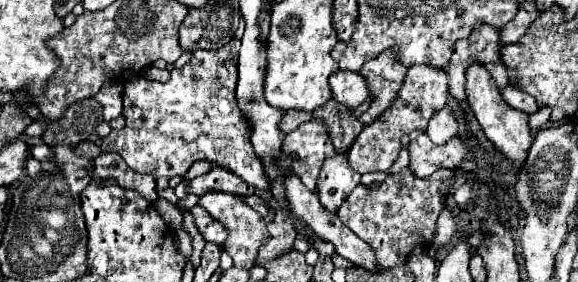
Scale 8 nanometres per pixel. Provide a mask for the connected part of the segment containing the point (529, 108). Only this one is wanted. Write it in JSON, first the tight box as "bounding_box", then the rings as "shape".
{"bounding_box":[503,86,539,114],"shape":[[[507,86],[507,88],[503,90],[503,100],[505,100],[511,108],[521,110],[521,112],[525,112],[525,114],[535,114],[535,112],[539,110],[535,98],[529,96],[529,94],[525,94],[523,90],[517,90],[515,86]]]}

